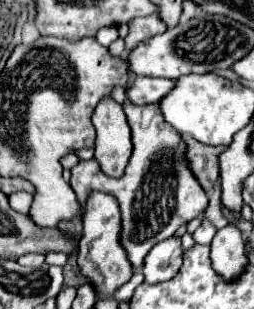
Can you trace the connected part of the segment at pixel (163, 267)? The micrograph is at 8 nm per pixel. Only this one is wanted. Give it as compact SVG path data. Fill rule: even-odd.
M168 237L160 241L144 259L144 281L154 285L174 277L182 265L182 245L178 237Z

